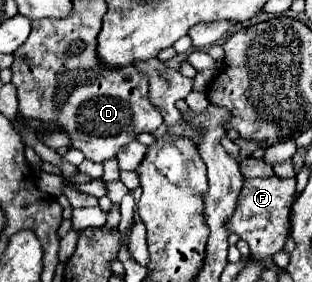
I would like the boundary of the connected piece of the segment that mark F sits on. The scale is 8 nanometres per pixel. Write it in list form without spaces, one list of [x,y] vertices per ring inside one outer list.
[[[249,178],[243,182],[241,196],[231,220],[227,220],[227,232],[237,234],[251,248],[253,258],[273,256],[283,250],[289,236],[289,210],[295,198],[295,178]]]

